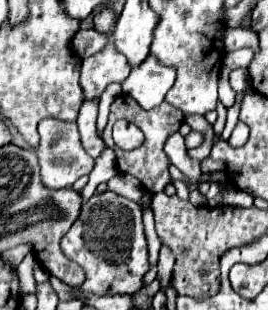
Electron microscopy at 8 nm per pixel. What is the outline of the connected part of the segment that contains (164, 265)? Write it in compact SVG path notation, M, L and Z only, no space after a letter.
M165 245L161 246L159 253L159 260L157 263L158 273L157 278L159 279L161 287L160 291L165 292L168 286L168 283L171 279L171 274L173 270L173 265L175 263L175 258L171 250L169 250Z

